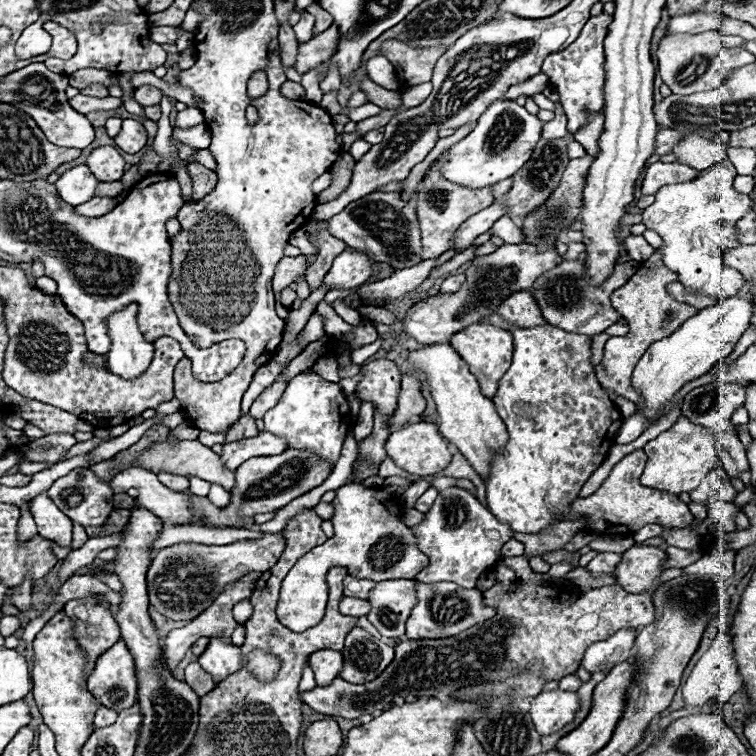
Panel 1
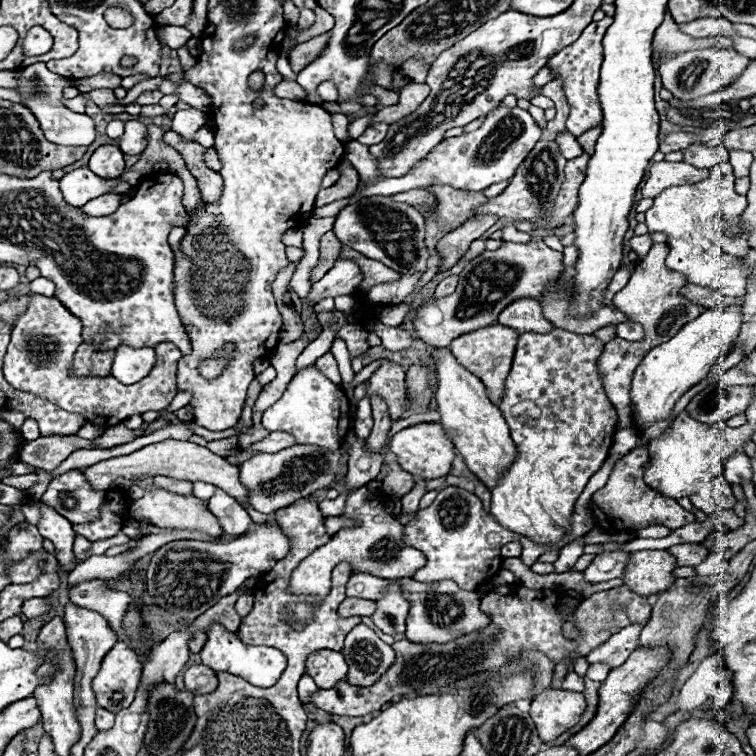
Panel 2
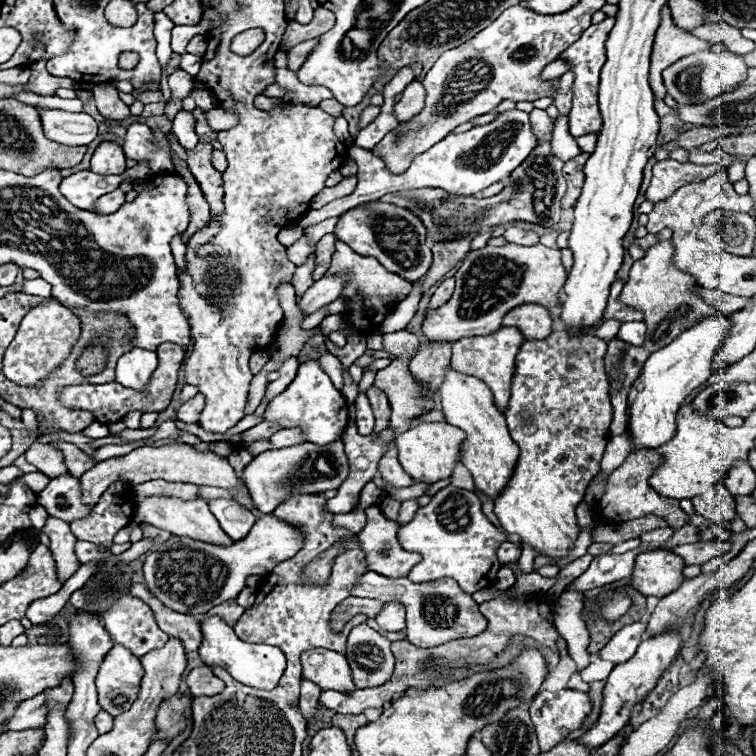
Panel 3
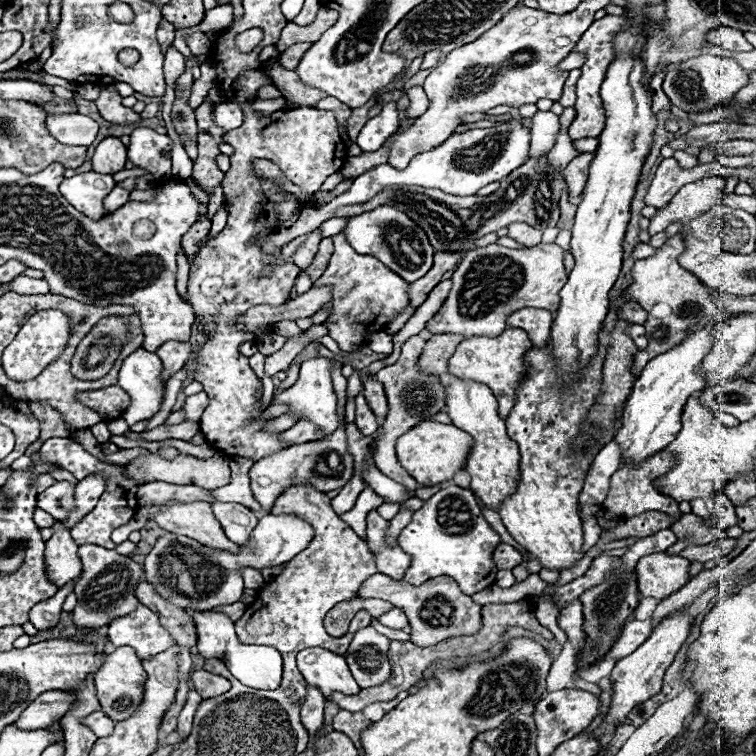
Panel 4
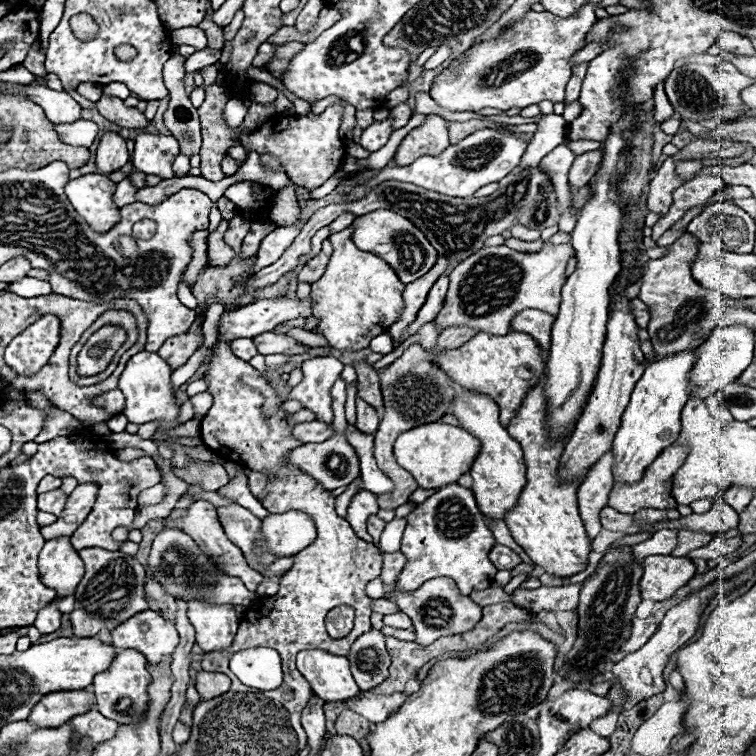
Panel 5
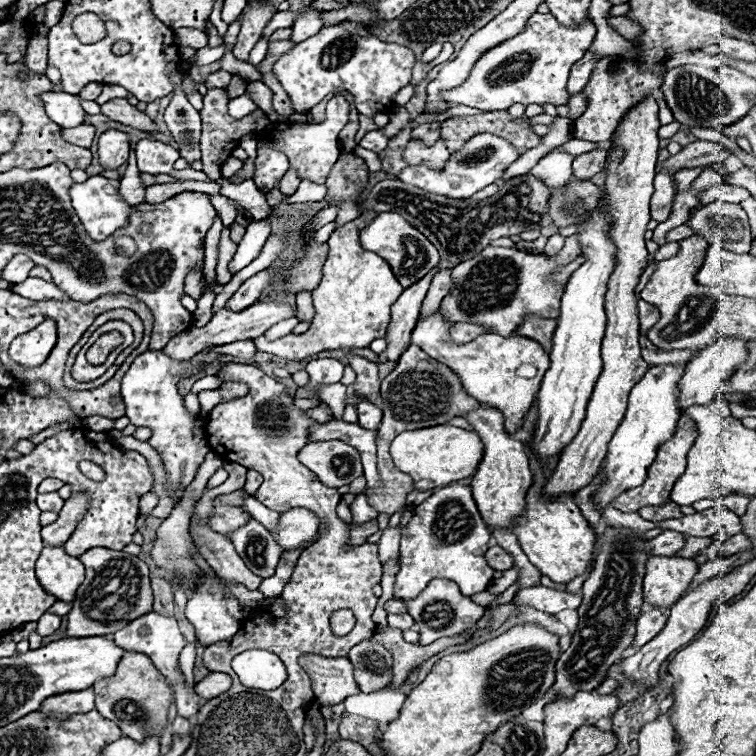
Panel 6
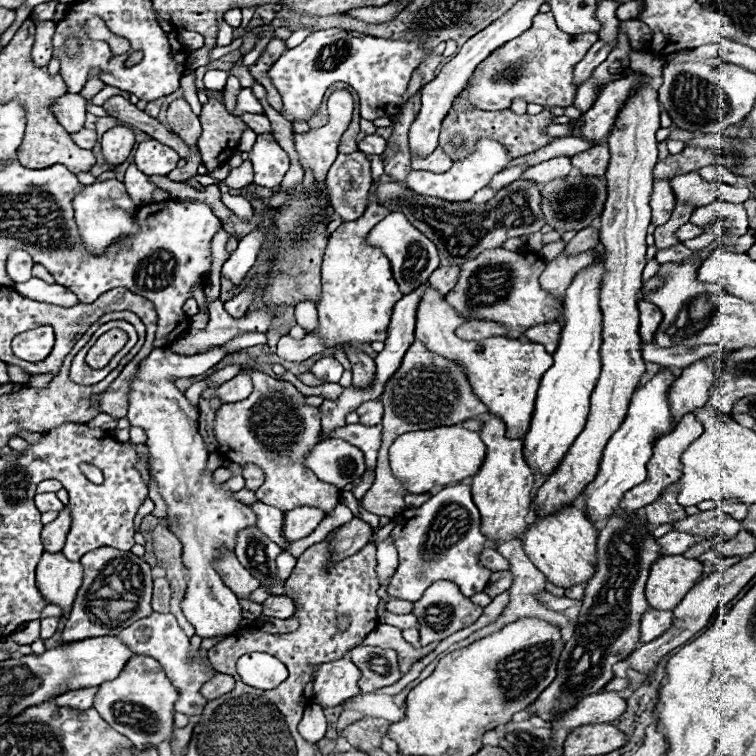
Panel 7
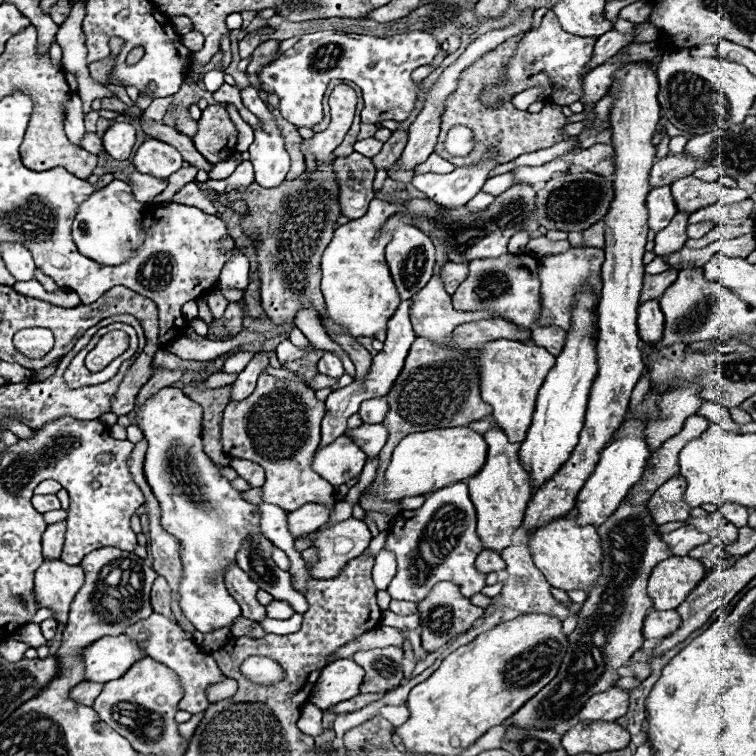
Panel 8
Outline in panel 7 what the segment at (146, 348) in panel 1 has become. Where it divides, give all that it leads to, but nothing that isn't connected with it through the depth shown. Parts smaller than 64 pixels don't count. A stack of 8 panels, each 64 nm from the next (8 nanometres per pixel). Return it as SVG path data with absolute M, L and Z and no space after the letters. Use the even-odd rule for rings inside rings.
M154 348L152 354L140 364L140 370L130 386L130 426L140 426L148 436L146 446L150 452L150 476L158 484L158 494L166 502L164 520L170 520L168 528L180 538L184 546L182 560L188 570L190 582L186 584L184 600L180 606L186 620L202 638L214 638L218 634L228 636L240 624L242 614L238 598L228 586L224 586L212 562L222 556L222 548L234 550L234 538L240 530L256 524L256 514L254 510L250 510L250 506L238 502L232 490L216 484L214 476L206 472L208 452L202 436L198 434L200 412L174 386L174 382L170 382L170 378L202 374L218 364L226 354L228 352L224 350L212 350L208 354L188 358L178 356L168 348Z

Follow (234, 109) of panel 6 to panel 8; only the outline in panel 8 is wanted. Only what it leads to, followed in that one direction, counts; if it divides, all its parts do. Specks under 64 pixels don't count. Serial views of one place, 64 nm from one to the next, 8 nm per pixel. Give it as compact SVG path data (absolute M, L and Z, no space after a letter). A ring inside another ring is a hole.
M254 86L242 90L244 106L260 120L260 126L254 130L254 142L248 148L250 150L250 162L254 164L254 170L256 170L256 182L260 186L264 186L264 188L276 188L276 186L280 186L286 180L286 174L288 174L288 168L290 168L290 156L288 156L288 152L284 148L282 130L276 124L270 108L258 98L258 90L260 88L254 88Z

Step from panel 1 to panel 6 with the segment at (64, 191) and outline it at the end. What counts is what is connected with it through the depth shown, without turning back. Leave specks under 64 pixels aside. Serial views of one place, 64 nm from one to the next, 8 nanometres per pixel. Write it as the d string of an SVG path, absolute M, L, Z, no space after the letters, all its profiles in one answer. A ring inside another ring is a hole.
M90 176L86 182L74 184L70 188L72 206L78 214L78 218L82 220L82 226L84 226L86 234L90 238L94 238L94 242L106 240L108 234L114 234L114 230L128 224L130 204L122 200L122 196L118 194L118 186L120 186L118 180L108 180L108 178L102 178L102 176Z

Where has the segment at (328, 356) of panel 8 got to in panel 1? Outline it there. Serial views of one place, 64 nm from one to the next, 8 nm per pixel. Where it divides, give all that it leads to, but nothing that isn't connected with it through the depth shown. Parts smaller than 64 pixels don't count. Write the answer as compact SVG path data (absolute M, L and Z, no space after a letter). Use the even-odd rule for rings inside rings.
M302 372L294 376L278 404L264 414L264 430L288 440L290 448L312 450L324 460L336 462L340 458L340 448L350 428L348 418L348 402L342 394L340 386L324 380L316 372Z

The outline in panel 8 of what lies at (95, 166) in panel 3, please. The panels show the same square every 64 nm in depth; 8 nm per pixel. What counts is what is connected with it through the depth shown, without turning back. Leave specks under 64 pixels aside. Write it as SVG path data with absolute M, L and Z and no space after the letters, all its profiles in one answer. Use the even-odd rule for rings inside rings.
M114 122L104 132L102 140L104 140L104 148L106 148L108 156L112 156L114 160L126 160L132 154L136 134L134 134L132 124L128 124L128 122Z

